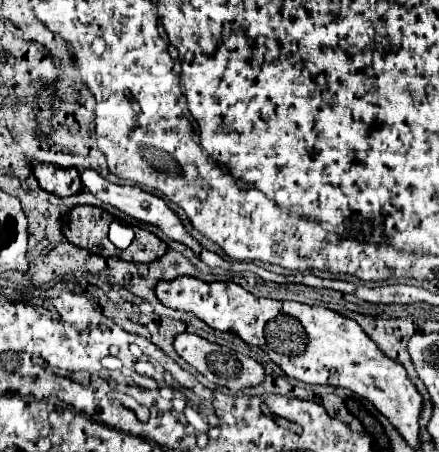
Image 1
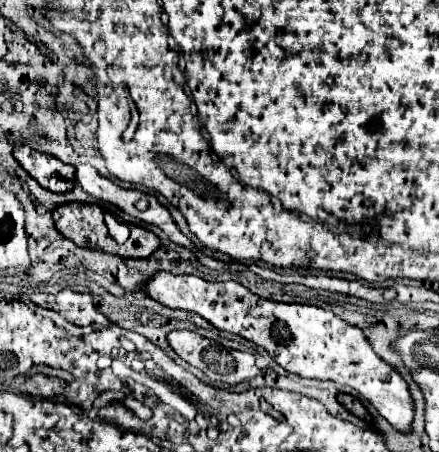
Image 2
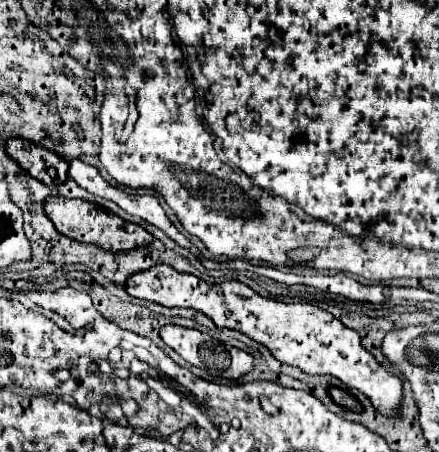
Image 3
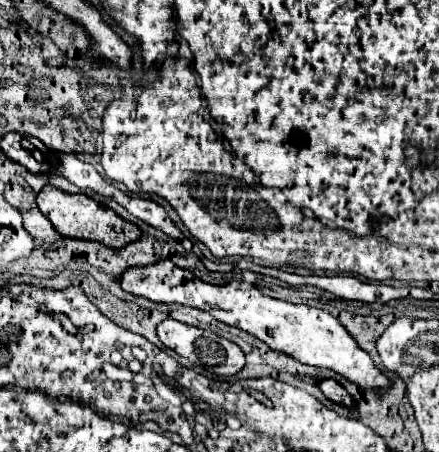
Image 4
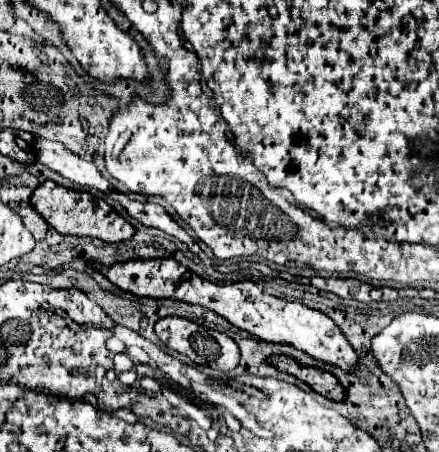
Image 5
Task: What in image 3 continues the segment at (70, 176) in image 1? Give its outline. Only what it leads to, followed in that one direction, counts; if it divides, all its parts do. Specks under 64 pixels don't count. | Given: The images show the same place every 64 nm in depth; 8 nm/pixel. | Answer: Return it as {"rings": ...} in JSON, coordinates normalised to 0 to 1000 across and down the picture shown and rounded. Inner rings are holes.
{"rings":[[[23,305],[14,310],[9,327],[27,354],[36,354],[59,381],[82,389],[82,398],[91,398],[96,407],[118,412],[150,403],[155,363],[137,341],[55,305]]]}

